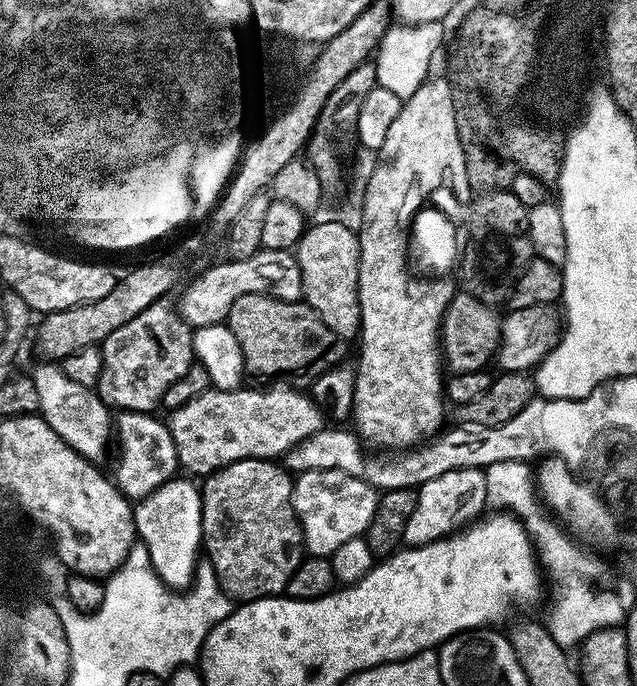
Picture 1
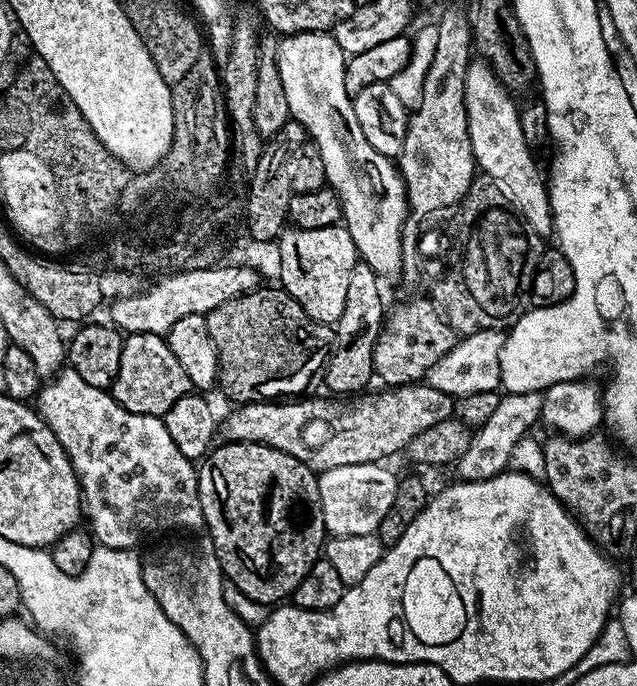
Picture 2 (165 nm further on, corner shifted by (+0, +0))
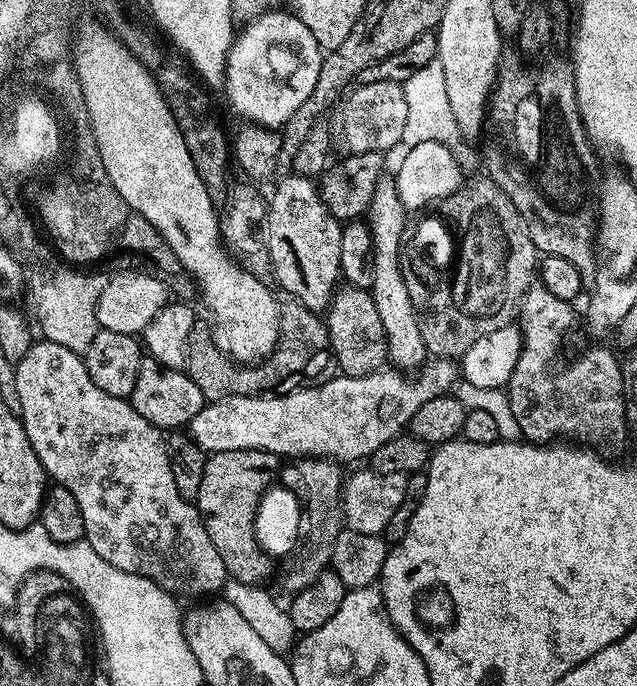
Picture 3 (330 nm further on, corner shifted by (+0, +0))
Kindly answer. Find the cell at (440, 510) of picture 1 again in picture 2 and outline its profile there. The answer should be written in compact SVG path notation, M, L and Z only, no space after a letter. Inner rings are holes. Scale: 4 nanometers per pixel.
M510 392L501 395L494 415L483 427L477 429L465 445L463 454L457 457L454 464L460 480L482 481L492 480L509 467L509 460L517 451L518 445L529 435L536 420L541 419L544 397L538 392Z

